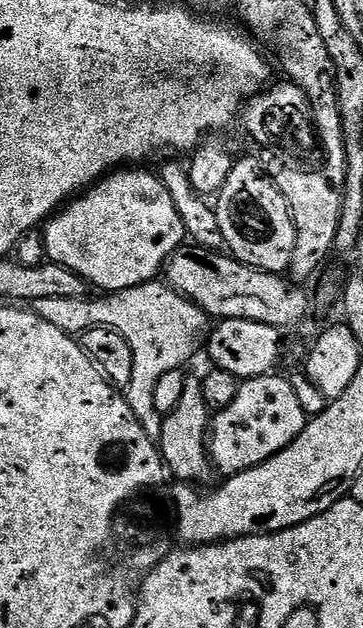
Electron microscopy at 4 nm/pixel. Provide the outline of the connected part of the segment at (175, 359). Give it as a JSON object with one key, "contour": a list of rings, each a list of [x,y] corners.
{"contour":[[[164,281],[143,283],[130,289],[100,293],[97,296],[97,299],[92,299],[93,297],[42,297],[35,300],[34,310],[38,317],[50,321],[50,325],[58,325],[58,329],[62,329],[73,337],[79,336],[80,332],[86,329],[109,327],[118,333],[122,333],[122,337],[126,337],[126,341],[130,341],[130,349],[134,353],[136,360],[164,359],[164,364],[157,367],[137,365],[130,385],[126,388],[126,398],[130,409],[134,409],[134,417],[138,417],[142,429],[146,429],[146,433],[152,439],[159,440],[162,433],[162,425],[164,424],[164,416],[158,413],[158,409],[154,409],[154,388],[158,386],[158,380],[167,371],[179,371],[187,368],[187,363],[191,361],[192,354],[196,351],[196,346],[199,343],[201,346],[202,336],[205,334],[204,322],[206,322],[206,316],[204,310],[198,304],[190,302],[185,295],[180,295],[175,288]]]}

